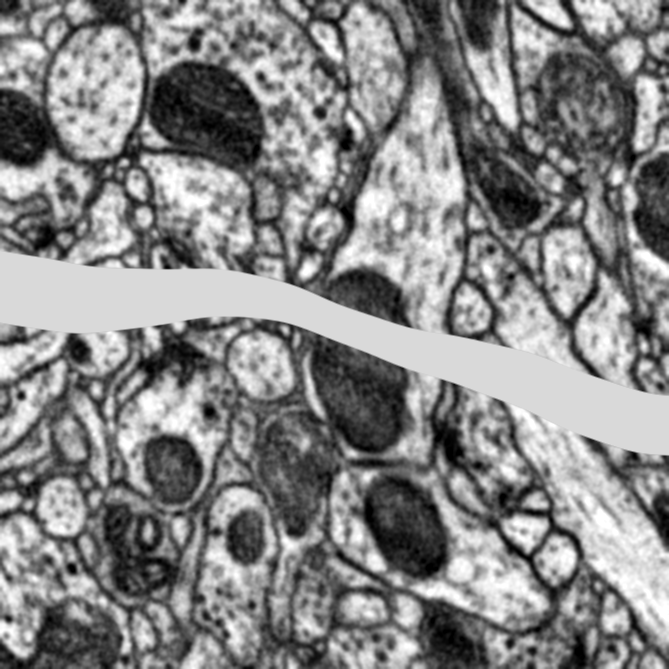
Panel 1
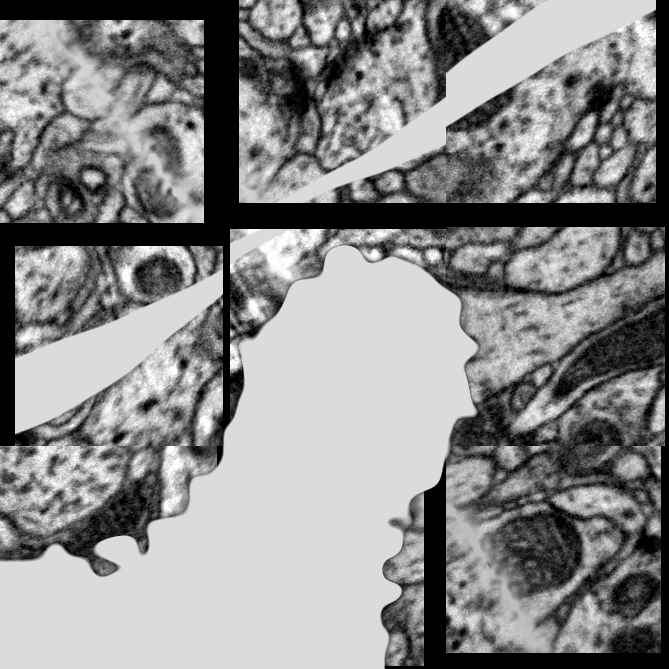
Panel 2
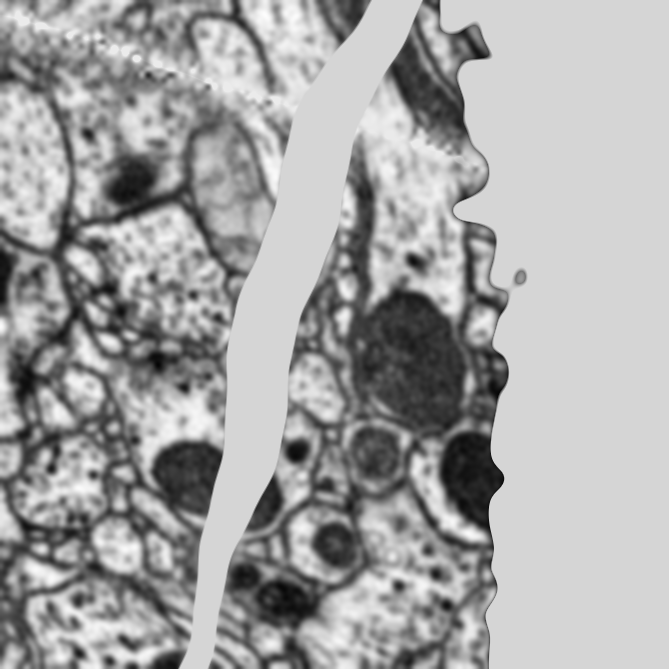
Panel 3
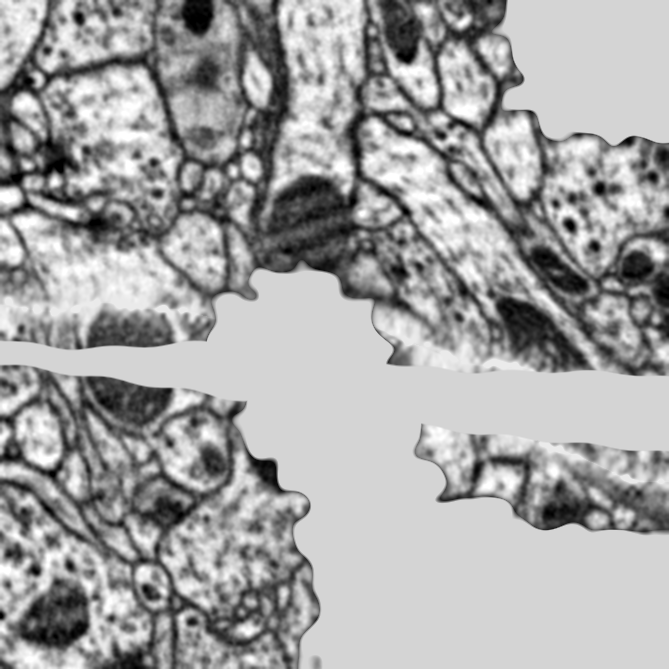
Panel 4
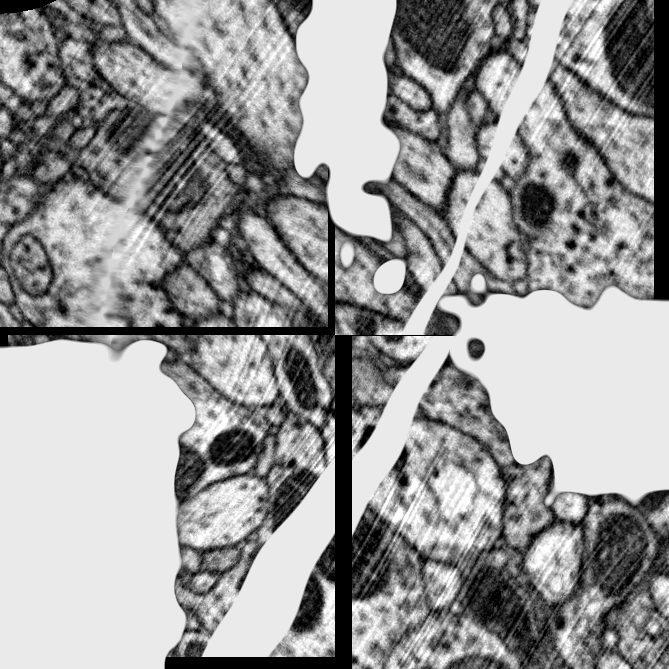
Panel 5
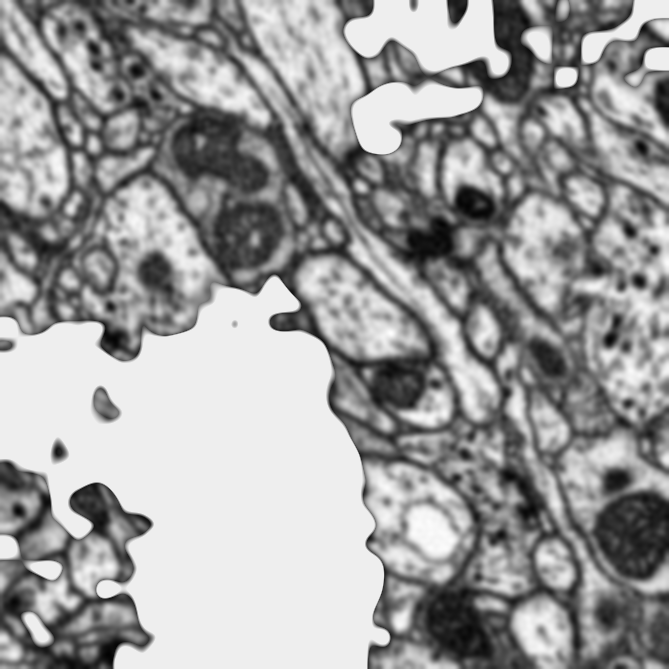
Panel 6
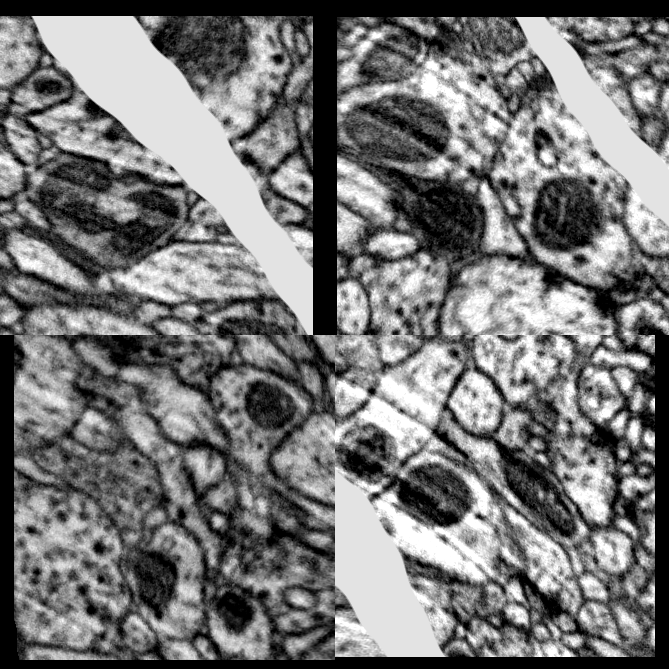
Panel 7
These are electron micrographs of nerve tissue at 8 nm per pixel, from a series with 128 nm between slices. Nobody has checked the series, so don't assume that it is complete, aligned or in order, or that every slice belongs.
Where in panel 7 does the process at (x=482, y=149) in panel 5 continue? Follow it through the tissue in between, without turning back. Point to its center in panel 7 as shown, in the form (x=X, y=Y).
(x=136, y=634)

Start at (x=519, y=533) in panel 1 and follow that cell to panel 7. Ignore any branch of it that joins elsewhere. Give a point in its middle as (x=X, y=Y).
(x=345, y=306)

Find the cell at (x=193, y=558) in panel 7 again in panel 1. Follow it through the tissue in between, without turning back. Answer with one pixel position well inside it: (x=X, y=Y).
(x=604, y=334)

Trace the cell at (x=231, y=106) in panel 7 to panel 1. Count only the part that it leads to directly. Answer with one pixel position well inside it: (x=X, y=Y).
(x=204, y=213)

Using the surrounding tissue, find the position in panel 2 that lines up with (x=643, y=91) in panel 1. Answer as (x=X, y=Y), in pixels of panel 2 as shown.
(x=620, y=491)

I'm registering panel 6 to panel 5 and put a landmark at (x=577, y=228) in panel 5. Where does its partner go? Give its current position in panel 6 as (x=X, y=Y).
(x=650, y=270)

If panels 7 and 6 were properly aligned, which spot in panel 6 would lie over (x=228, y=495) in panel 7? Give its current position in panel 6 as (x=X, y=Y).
(x=464, y=308)

